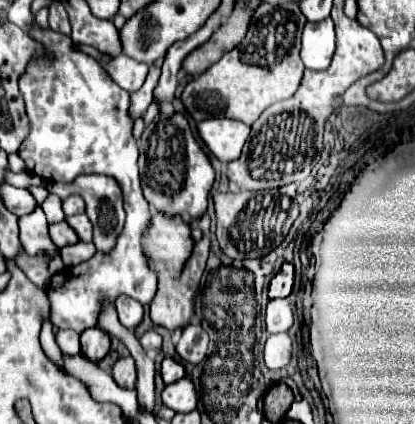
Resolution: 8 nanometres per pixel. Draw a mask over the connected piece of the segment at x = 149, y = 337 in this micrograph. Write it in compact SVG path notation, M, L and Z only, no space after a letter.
M153 330L145 332L145 334L139 338L139 342L141 342L141 346L143 346L145 350L159 350L159 348L161 348L161 336L155 334Z

